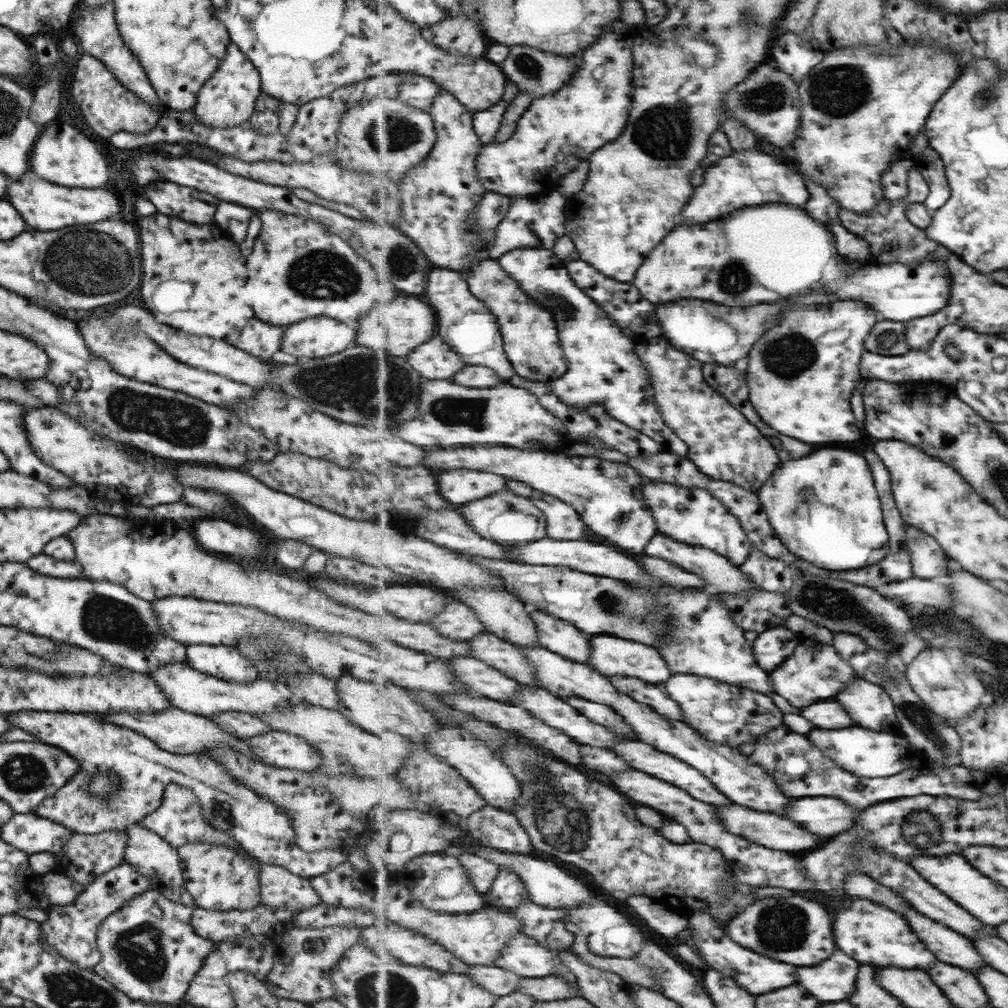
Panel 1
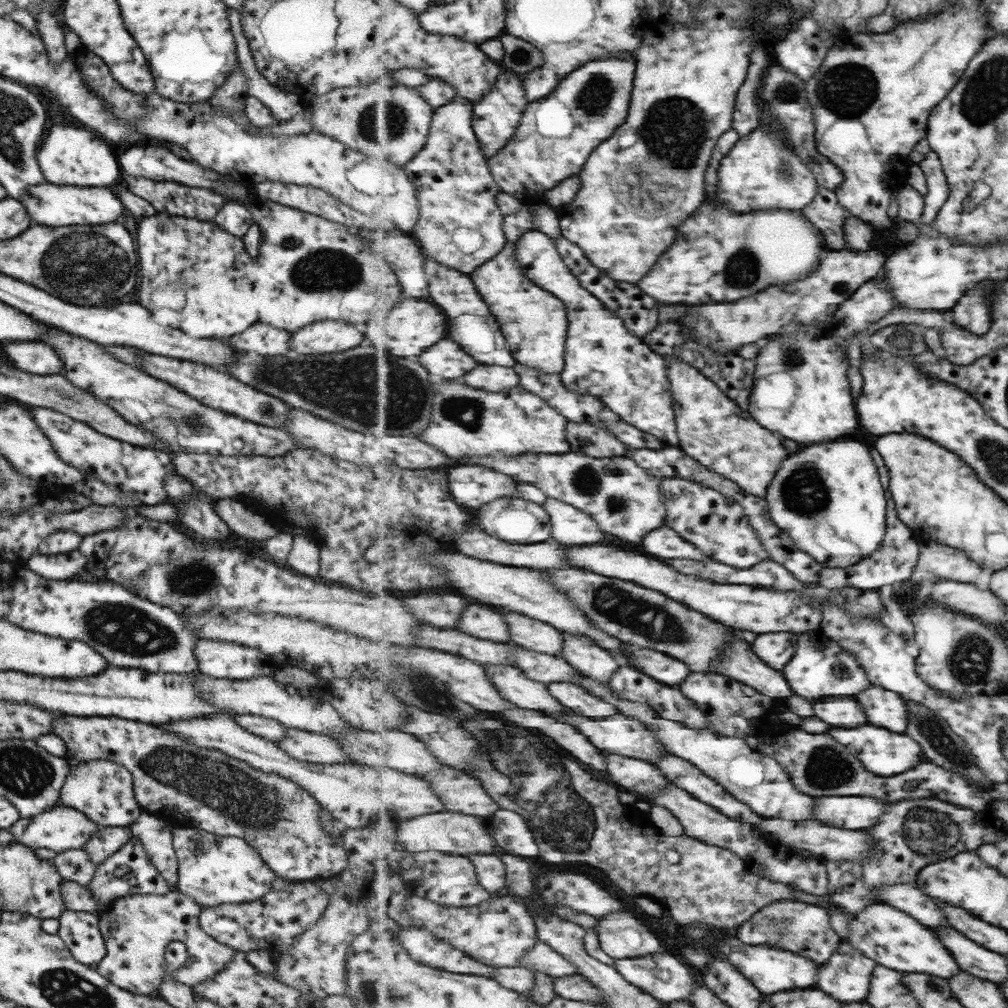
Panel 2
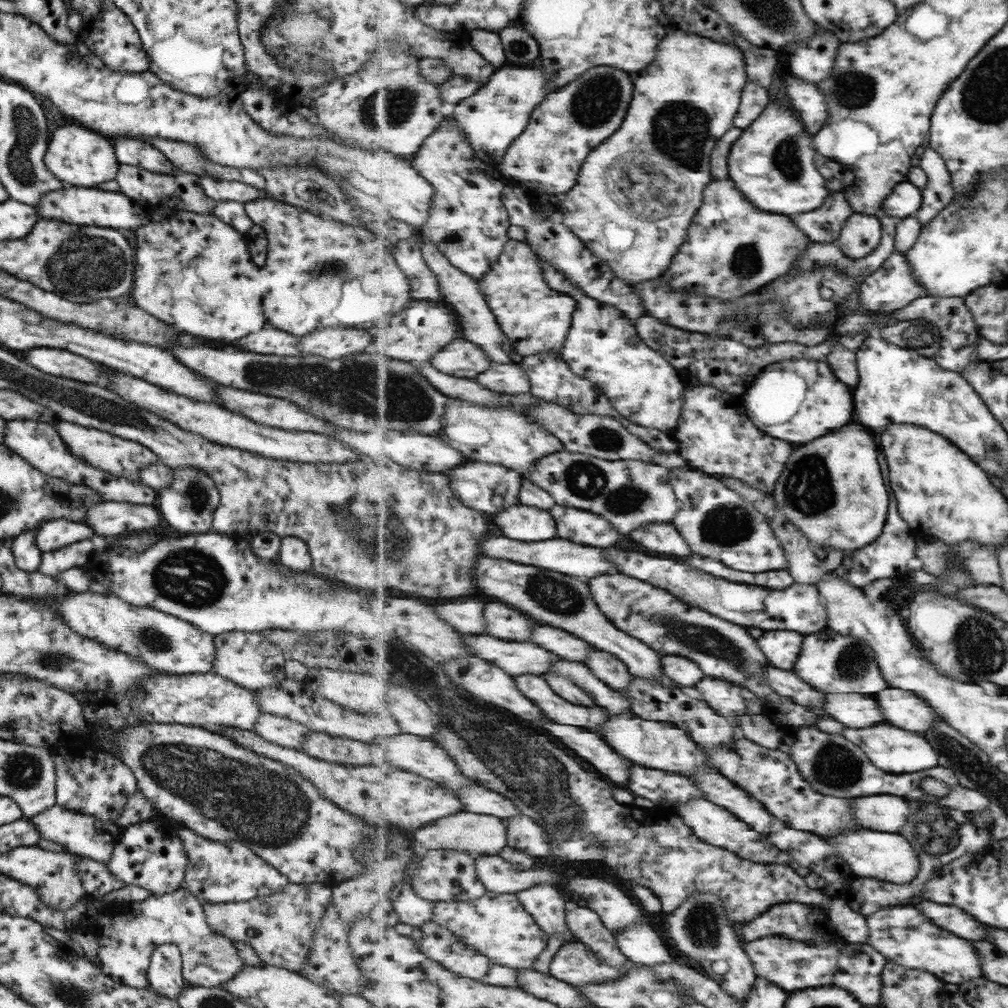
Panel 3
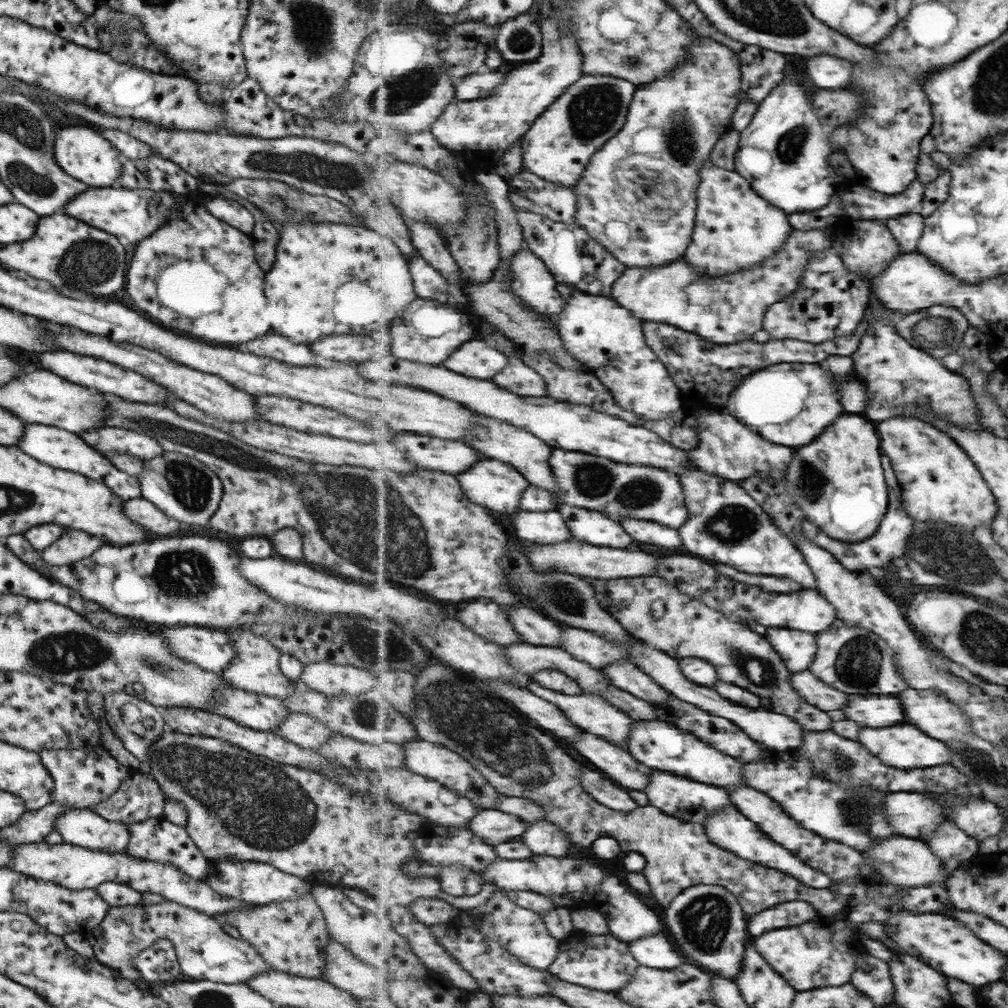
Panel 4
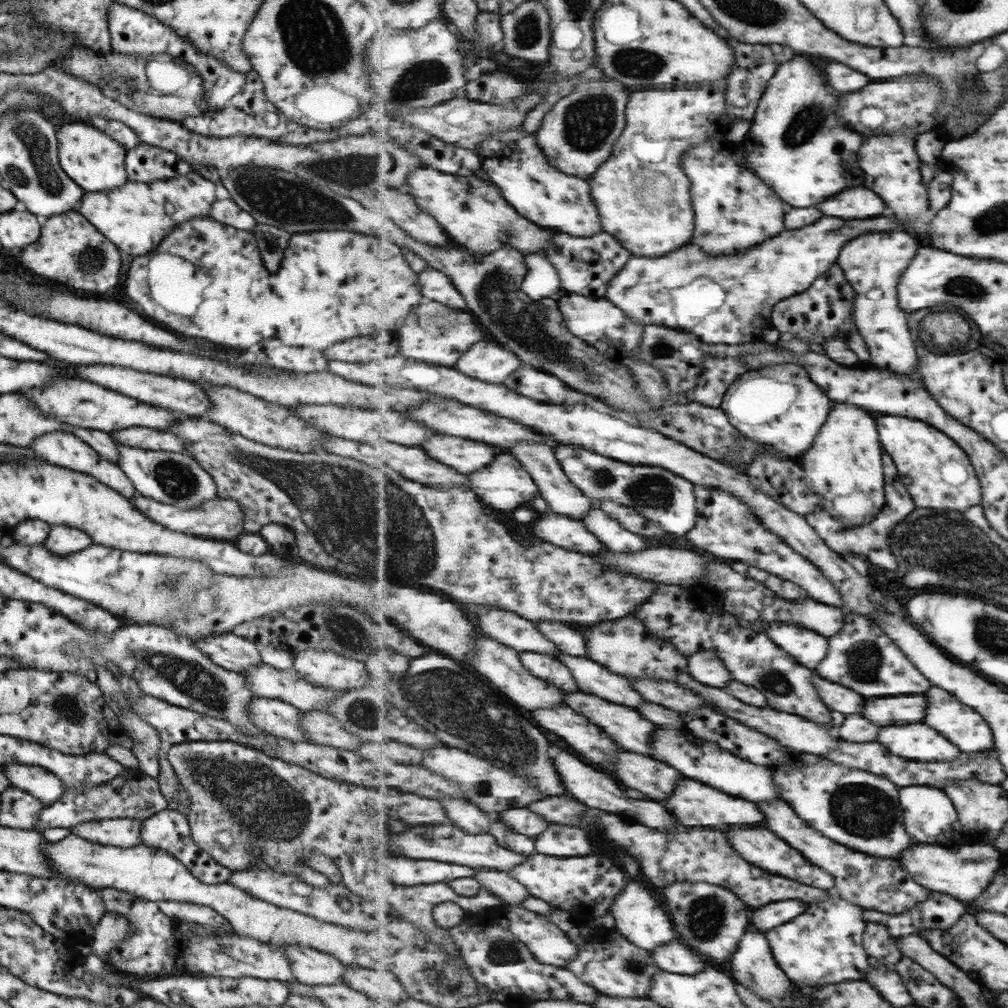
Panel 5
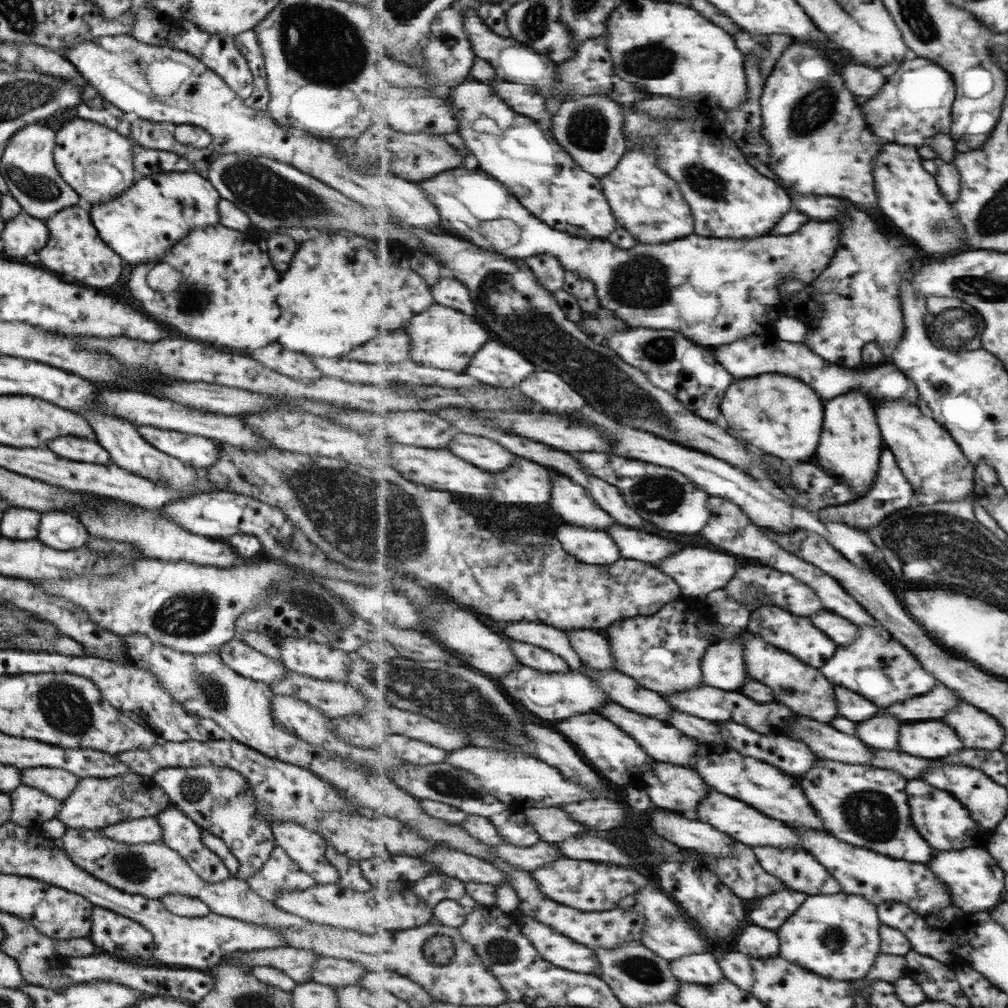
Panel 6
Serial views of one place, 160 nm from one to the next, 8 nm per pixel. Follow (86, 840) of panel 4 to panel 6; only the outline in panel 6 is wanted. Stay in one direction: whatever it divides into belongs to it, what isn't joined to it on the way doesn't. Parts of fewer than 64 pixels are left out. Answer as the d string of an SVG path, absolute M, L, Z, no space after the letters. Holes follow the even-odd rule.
M155 817L121 821L97 829L105 838L125 844L149 844L159 842L161 838L161 828L159 828Z

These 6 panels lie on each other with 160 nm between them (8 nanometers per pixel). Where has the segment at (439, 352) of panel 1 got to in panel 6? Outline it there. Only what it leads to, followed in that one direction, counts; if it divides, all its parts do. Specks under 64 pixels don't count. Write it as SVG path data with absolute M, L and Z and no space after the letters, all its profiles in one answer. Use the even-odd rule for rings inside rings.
M489 342L473 356L473 364L469 364L467 372L485 384L511 388L529 378L535 366L521 352L501 342Z

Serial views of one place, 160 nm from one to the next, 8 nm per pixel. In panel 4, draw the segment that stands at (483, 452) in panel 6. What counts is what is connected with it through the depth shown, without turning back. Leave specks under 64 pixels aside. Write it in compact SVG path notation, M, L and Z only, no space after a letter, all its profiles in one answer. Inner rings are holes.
M397 434L391 444L403 451L417 466L427 470L441 470L461 474L481 460L479 452L459 440L441 440L433 436Z

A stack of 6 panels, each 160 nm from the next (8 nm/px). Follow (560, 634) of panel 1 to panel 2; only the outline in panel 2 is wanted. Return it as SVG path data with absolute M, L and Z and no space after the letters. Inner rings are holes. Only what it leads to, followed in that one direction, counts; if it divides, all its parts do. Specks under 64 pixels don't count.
M563 632L564 651L560 654L586 677L609 682L619 664L606 648L599 648L593 638L582 634Z

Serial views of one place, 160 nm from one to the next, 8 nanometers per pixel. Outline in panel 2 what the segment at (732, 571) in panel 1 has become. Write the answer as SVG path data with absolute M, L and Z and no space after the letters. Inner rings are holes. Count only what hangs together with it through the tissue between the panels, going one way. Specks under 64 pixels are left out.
M665 524L661 528L651 532L645 540L645 550L653 556L659 556L659 558L693 558L693 560L713 560L697 550L691 542L683 540L676 530Z

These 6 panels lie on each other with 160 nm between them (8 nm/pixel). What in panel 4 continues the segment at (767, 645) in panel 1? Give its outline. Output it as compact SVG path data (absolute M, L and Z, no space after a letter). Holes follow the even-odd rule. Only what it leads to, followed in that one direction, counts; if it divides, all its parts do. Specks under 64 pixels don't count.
M769 628L767 636L773 640L773 646L781 652L781 658L789 664L789 668L793 668L793 672L807 670L815 660L819 648L815 634L789 628Z

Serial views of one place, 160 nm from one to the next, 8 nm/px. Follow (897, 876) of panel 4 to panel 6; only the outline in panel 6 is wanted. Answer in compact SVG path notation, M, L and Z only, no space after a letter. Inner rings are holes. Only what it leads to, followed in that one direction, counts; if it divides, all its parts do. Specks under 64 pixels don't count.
M965 848L965 850L935 850L936 856L926 862L929 868L937 872L941 880L949 884L949 893L953 894L953 904L965 914L989 912L1005 892L1006 870L997 866L995 857L983 848Z

